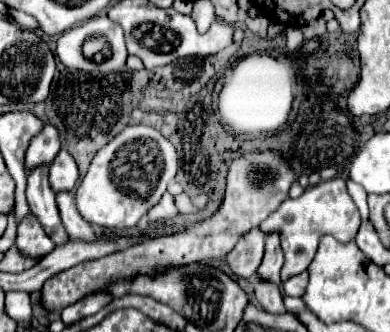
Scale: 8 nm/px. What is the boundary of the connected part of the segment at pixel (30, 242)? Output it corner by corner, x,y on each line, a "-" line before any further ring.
28,214
24,222
18,224
18,234
16,234
16,248
20,250
22,256
26,258
44,258
54,250
52,242
48,242
48,236
44,230
40,230
40,222

